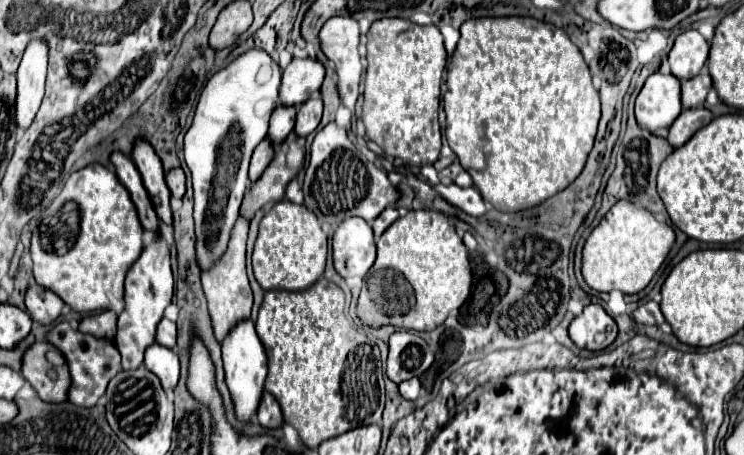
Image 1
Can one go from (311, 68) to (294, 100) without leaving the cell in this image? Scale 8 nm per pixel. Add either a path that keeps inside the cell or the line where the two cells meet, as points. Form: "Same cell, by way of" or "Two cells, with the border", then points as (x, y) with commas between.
Same cell, by way of (304, 83)

